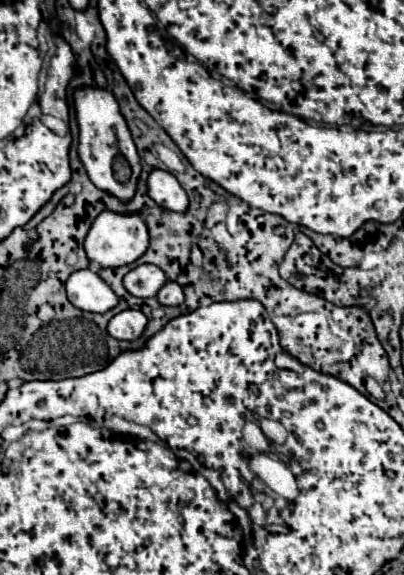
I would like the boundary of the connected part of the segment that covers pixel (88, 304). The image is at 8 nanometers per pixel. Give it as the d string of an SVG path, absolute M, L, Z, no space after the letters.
M78 269L72 273L66 281L66 291L74 307L90 313L104 313L118 303L116 293L90 269Z

